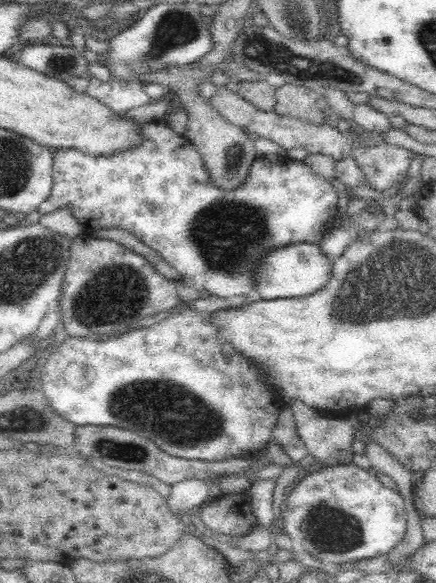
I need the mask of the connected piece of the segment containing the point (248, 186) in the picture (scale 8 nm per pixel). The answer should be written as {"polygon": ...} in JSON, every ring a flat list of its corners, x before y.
{"polygon":[[163,120,149,121,141,124,141,143,131,149,116,151,111,155,90,156,84,152,76,151,74,148,61,148,53,151,53,185,50,194,40,203,37,211,45,215,62,207,68,207,72,215,78,220,78,223,84,228,122,228,132,232,136,238,139,238,146,246,155,250,172,268,175,268,179,274,179,282,191,286,198,291,208,290,210,297,232,298,232,296,246,296,254,289,252,283,252,274,258,264,258,260,270,252,272,248,280,248,286,244,294,242,318,243,322,237,334,228,337,222,338,212,338,191,331,185,330,180,320,177,310,169,304,161,295,161,290,157,284,157,281,162,273,163,265,158,257,157,251,162,247,179,242,181,236,188,226,191,220,189,210,181,210,175,204,168,204,163,200,158,197,148,187,139,185,135,174,132]]}

